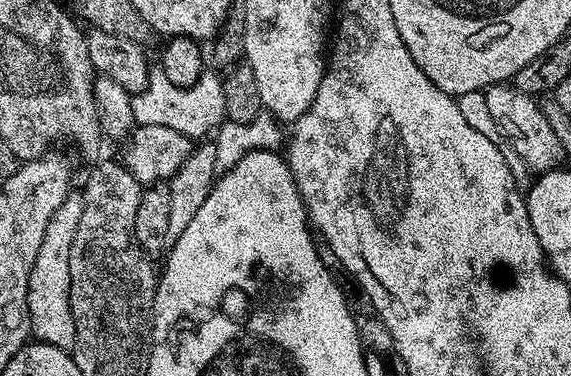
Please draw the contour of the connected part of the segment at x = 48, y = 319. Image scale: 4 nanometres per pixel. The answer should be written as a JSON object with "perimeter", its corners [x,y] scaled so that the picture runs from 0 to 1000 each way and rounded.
{"perimeter":[[[124,511],[114,524],[96,574],[89,574],[89,596],[82,596],[79,636],[68,660],[68,681],[51,737],[51,827],[58,843],[56,896],[63,907],[81,910],[117,934],[126,934],[135,902],[131,851],[121,806],[124,638],[131,638],[131,606],[138,606],[147,540],[147,524],[135,511]]]}

